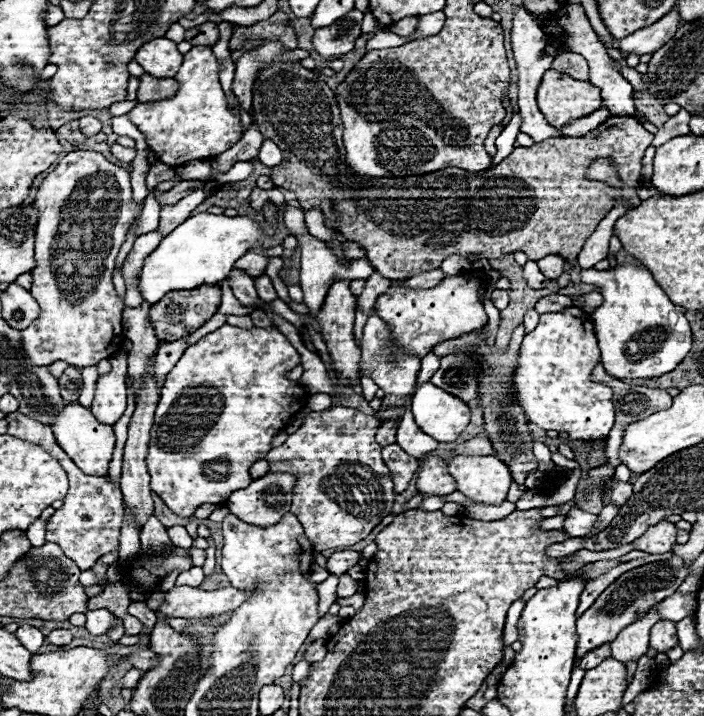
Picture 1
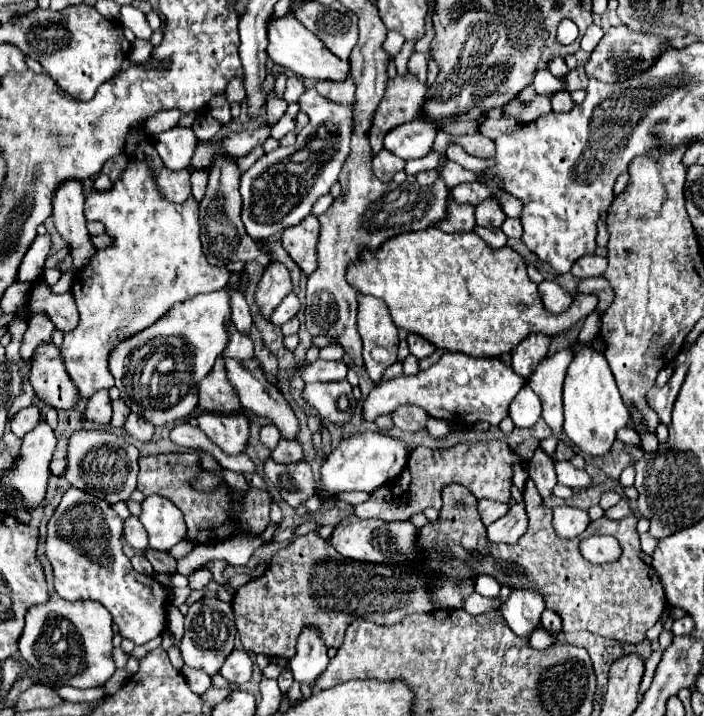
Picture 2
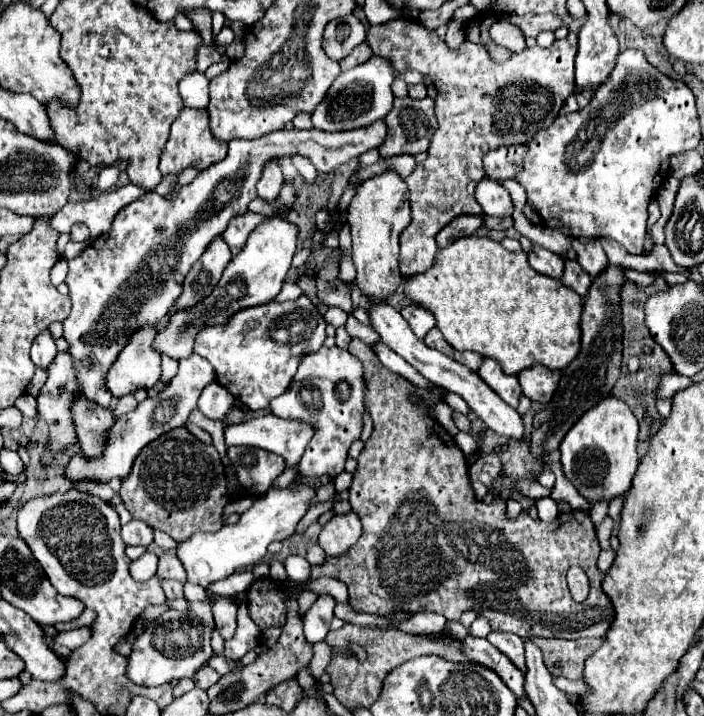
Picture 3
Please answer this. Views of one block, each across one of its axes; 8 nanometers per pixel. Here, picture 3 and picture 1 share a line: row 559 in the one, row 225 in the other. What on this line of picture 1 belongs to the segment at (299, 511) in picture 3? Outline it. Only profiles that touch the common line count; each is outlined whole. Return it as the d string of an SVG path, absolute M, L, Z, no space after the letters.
M200 212L196 216L190 216L184 220L184 224L176 226L170 236L164 236L160 246L152 252L152 256L146 258L142 274L140 274L140 292L144 300L150 304L156 304L170 290L192 290L202 284L218 284L230 274L230 268L234 262L244 256L248 250L260 244L262 238L262 224L256 222L252 216L224 216L224 214L210 214L210 212Z

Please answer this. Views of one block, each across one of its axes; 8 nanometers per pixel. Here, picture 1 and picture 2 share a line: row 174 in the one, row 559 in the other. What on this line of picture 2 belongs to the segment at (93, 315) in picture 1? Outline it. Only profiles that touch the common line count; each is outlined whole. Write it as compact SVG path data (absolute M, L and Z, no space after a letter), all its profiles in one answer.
M68 488L46 528L44 552L52 564L54 588L62 598L98 600L110 610L122 638L134 644L144 644L164 632L170 592L152 576L132 568L130 558L122 552L122 518L108 502L84 490Z

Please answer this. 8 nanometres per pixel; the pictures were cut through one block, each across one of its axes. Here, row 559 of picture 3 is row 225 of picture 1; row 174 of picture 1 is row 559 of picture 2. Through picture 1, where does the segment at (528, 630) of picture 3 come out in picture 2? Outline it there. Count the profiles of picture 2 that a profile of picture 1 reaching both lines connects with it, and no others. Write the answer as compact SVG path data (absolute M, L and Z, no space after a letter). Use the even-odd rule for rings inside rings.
M532 480L526 482L526 512L530 518L528 532L514 544L494 544L486 538L486 528L480 520L480 514L476 510L476 498L472 492L464 486L444 486L442 490L442 510L438 520L426 522L422 528L418 528L418 542L422 552L422 562L414 568L394 568L388 564L372 564L372 562L356 562L350 558L344 558L338 554L332 546L328 546L328 540L320 538L318 532L310 532L306 536L296 538L286 548L278 550L270 566L260 578L250 580L232 598L232 608L236 614L236 628L240 634L240 642L246 652L254 654L266 654L270 658L286 658L290 660L296 654L296 636L300 634L304 624L312 624L322 632L322 638L326 646L340 648L344 642L344 632L352 620L370 620L376 624L396 624L404 616L414 612L432 612L436 610L436 604L432 602L432 588L434 580L440 576L452 582L464 582L472 580L480 574L492 576L500 586L508 586L510 590L532 590L544 596L546 608L554 610L562 618L562 632L578 632L588 630L592 634L600 634L604 638L620 640L638 644L646 640L646 632L660 620L660 614L666 608L666 596L662 590L662 584L656 576L656 570L640 560L640 536L636 532L636 516L626 516L622 520L610 520L602 516L596 522L590 522L588 530L584 534L562 540L554 534L552 528L552 508L542 504L542 498L534 486ZM594 534L610 534L614 536L622 546L620 560L612 564L592 564L584 560L584 556L578 550L580 540L594 536Z

